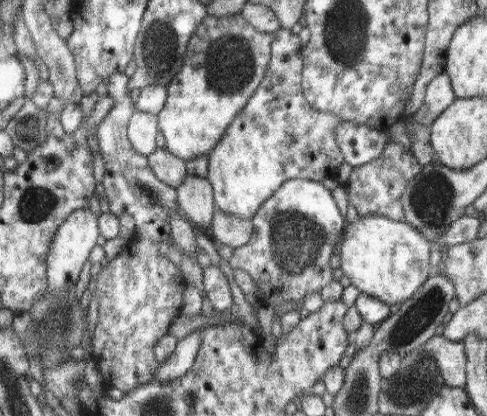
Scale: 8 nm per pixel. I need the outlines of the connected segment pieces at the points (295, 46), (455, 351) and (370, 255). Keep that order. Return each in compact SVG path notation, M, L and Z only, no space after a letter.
M279 28L275 32L275 38L271 42L271 60L267 64L267 70L263 72L265 78L257 86L257 90L251 94L247 104L241 108L237 118L229 124L223 138L217 142L217 146L207 154L209 158L209 174L205 176L213 186L213 196L217 208L237 214L241 218L253 218L253 214L261 208L261 204L271 198L279 186L283 186L287 180L293 178L305 178L321 182L323 178L337 178L339 166L345 162L343 152L337 146L337 128L341 126L343 118L337 114L315 110L301 88L303 82L303 42L287 28Z
M433 336L425 344L421 344L419 350L435 362L437 370L441 370L445 384L465 388L465 348L461 342L451 342L445 336Z
M359 214L357 220L343 226L339 246L339 274L347 276L351 286L389 306L403 304L435 272L429 266L429 240L409 222L391 220L379 214Z

